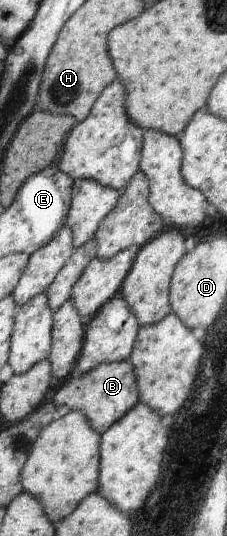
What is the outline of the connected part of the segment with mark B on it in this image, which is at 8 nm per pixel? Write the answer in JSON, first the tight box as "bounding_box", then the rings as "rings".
{"bounding_box":[52,360,140,435],"rings":[[[130,360],[105,362],[85,374],[72,374],[70,381],[54,393],[52,403],[57,406],[60,418],[67,416],[71,411],[85,413],[92,427],[103,435],[140,404],[135,366]]]}

